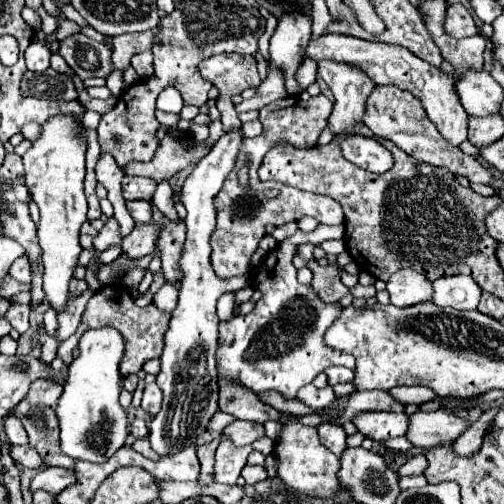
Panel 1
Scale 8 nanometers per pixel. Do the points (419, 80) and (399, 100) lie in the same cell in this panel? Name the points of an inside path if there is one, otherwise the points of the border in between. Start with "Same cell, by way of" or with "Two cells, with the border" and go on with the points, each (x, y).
Two cells, with the border (376, 84), (396, 85), (405, 91), (413, 92), (413, 95), (419, 97), (422, 101), (429, 119), (437, 126), (439, 133), (442, 135)

